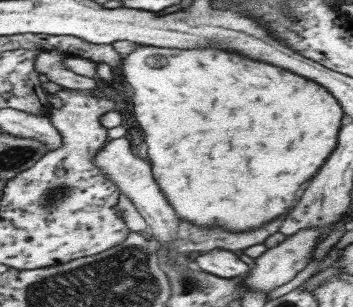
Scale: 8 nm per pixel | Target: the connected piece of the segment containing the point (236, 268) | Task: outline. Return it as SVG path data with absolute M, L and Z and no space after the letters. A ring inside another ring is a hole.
M212 248L196 257L193 264L203 272L218 276L222 279L243 277L250 268L243 263L233 251Z

